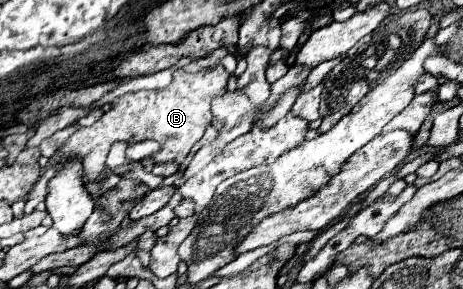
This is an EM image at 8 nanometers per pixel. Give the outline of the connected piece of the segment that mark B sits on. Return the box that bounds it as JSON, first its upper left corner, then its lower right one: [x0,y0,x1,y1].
[23,65,229,215]

